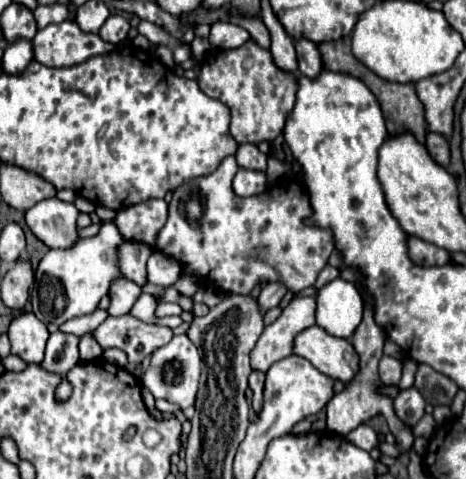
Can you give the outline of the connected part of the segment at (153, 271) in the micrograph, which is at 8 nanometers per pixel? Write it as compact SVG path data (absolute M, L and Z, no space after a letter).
M155 250L147 262L148 283L173 286L181 278L181 262Z

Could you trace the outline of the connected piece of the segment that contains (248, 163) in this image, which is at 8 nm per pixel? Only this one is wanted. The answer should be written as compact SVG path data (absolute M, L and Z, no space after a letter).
M241 144L235 152L235 158L239 162L241 168L245 170L265 170L267 168L267 156L263 152L259 152L259 148L255 144Z

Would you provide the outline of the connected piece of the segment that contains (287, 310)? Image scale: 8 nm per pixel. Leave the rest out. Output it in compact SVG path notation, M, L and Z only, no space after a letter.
M295 296L281 312L281 316L265 326L261 338L251 350L251 368L267 372L275 362L293 354L295 336L315 326L315 298Z

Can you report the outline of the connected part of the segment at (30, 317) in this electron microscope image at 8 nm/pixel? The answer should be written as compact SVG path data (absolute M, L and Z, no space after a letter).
M23 312L11 320L7 330L11 342L11 354L19 356L23 362L43 362L45 342L49 332L33 312Z

